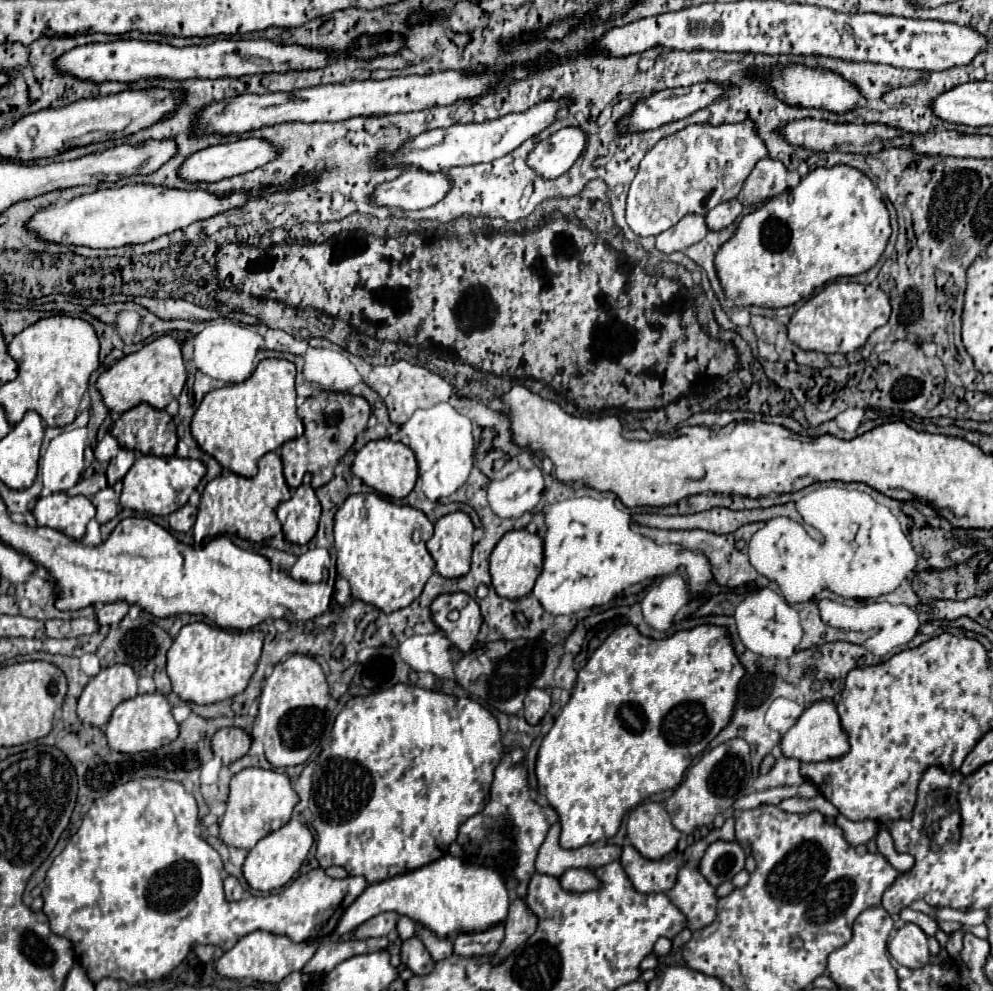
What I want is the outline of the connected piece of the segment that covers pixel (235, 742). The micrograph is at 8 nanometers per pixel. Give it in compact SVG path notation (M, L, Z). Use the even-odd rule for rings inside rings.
M222 728L212 738L214 756L220 756L224 764L232 764L238 758L246 756L250 750L252 738L242 728Z

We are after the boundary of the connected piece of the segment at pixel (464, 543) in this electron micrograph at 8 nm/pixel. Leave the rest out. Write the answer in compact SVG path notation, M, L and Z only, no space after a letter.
M464 512L446 514L434 524L434 536L426 542L426 548L440 576L460 578L470 570L472 532L472 520Z

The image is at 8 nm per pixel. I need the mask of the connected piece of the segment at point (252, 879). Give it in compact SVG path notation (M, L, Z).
M294 818L286 826L282 826L280 830L276 830L276 832L268 834L266 838L262 838L248 852L244 868L242 868L248 886L252 890L258 890L258 892L272 892L272 890L278 890L278 888L286 886L298 874L302 862L308 856L308 850L312 846L312 842L314 842L314 838L312 838L310 830Z

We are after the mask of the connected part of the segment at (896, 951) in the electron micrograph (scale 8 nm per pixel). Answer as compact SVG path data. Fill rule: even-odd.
M906 924L902 930L896 930L888 940L888 952L900 966L912 970L924 968L930 962L928 936L916 924Z

